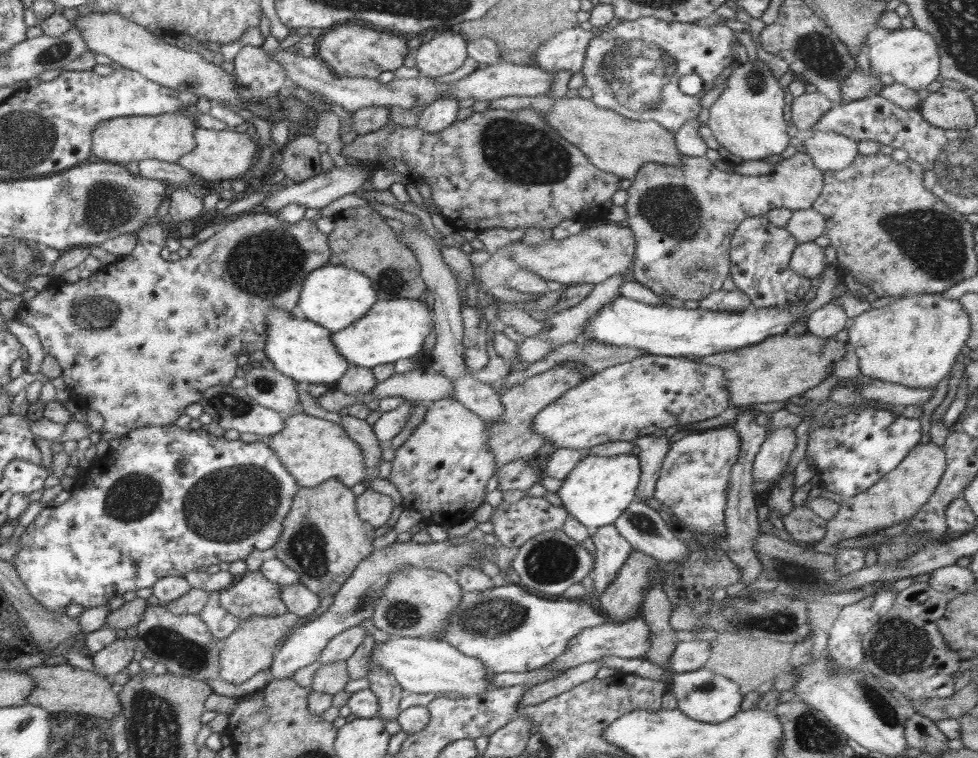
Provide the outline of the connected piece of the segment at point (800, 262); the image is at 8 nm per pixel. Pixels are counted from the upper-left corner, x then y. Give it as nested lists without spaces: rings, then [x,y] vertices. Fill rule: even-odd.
[[[815,242],[799,243],[789,262],[789,268],[804,278],[819,278],[827,268],[824,249]]]

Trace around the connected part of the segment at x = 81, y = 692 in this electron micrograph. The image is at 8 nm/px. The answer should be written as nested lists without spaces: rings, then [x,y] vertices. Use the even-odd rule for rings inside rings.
[[[67,663],[58,666],[43,664],[28,668],[26,673],[36,682],[36,688],[27,703],[39,706],[48,713],[83,713],[104,718],[109,722],[122,711],[119,696],[110,678],[102,677],[94,671],[84,670]]]

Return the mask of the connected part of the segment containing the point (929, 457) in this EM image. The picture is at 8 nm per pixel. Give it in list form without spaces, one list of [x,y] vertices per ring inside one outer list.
[[[932,442],[918,443],[894,470],[884,474],[868,490],[853,497],[842,498],[838,512],[827,521],[824,538],[817,543],[815,552],[818,552],[818,548],[821,551],[831,549],[833,545],[847,538],[862,534],[872,535],[872,532],[876,533],[879,529],[913,517],[935,492],[946,467],[944,450],[940,446]]]

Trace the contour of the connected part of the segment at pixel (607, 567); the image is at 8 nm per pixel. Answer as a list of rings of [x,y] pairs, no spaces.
[[[612,524],[594,528],[590,534],[596,547],[596,564],[591,572],[594,591],[585,594],[582,599],[597,607],[606,584],[616,578],[616,572],[622,568],[632,548]]]

